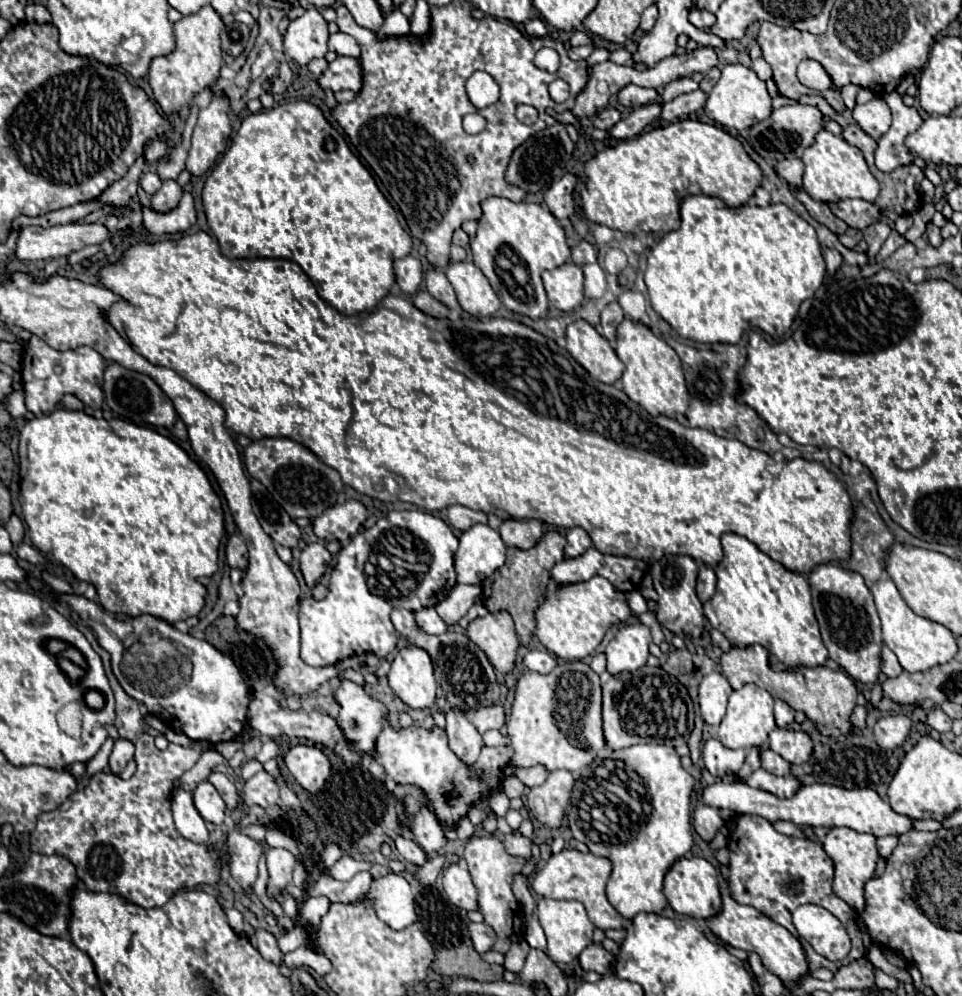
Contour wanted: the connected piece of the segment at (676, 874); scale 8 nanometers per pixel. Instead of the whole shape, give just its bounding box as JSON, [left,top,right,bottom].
[663,857,721,919]

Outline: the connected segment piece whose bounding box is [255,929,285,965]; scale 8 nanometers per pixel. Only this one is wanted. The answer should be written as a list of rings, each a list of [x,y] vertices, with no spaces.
[[[257,929],[255,935],[257,935],[257,943],[259,943],[257,949],[263,955],[263,959],[267,959],[267,961],[271,961],[275,965],[281,965],[285,953],[279,949],[279,943],[277,943],[275,935],[269,933],[269,931],[263,931],[263,929]]]

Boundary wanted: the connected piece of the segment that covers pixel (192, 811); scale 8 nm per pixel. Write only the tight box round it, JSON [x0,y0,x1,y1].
[173,785,209,843]

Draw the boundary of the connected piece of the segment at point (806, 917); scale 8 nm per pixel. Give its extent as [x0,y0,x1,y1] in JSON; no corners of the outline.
[793,905,851,961]

